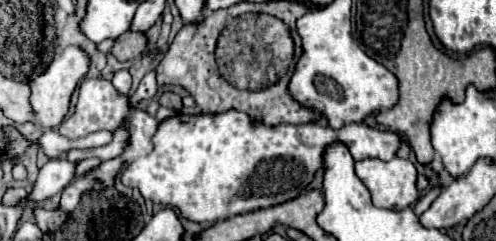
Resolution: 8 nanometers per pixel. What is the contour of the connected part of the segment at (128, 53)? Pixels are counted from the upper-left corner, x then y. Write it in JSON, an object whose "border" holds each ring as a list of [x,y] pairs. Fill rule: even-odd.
{"border":[[[128,30],[124,34],[120,34],[116,40],[114,40],[114,46],[112,46],[112,54],[120,60],[120,62],[126,62],[126,60],[132,60],[132,58],[138,58],[148,46],[148,38],[146,38],[146,32],[138,32],[138,30]]]}

